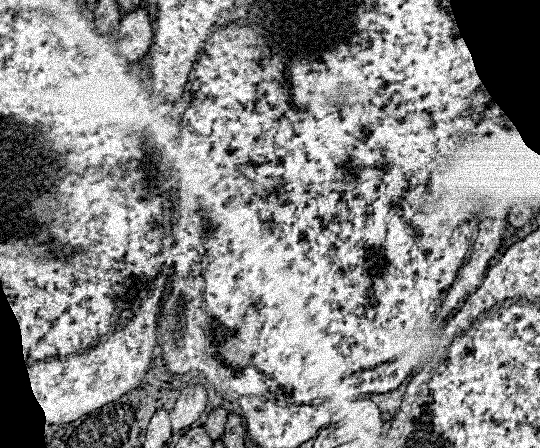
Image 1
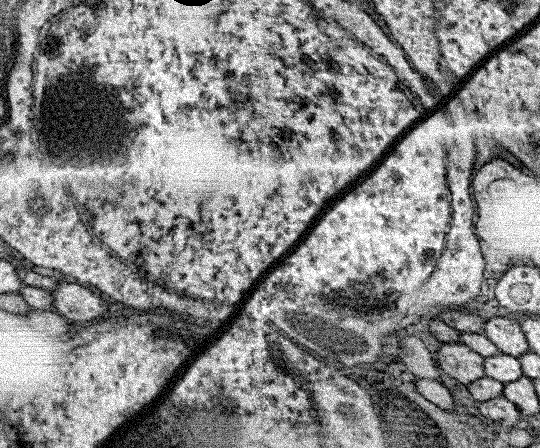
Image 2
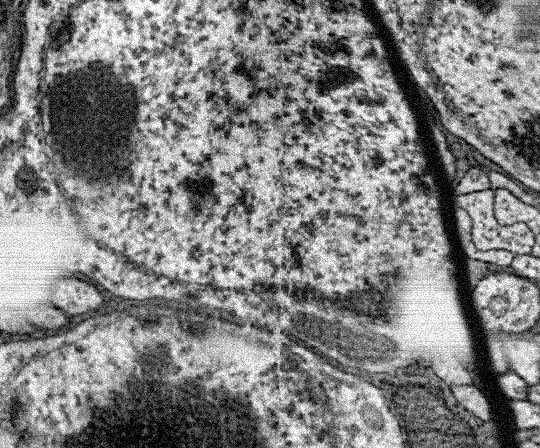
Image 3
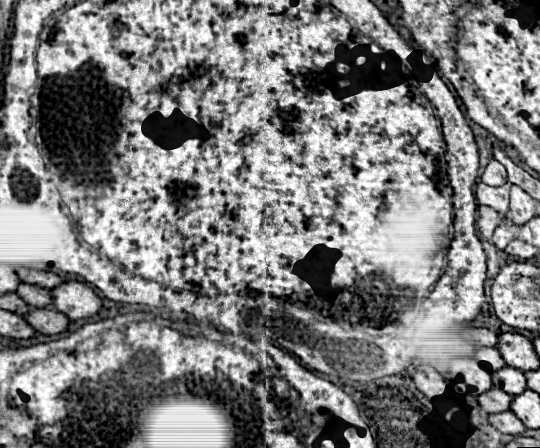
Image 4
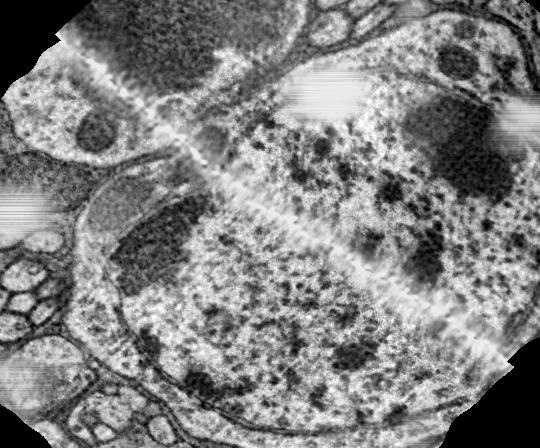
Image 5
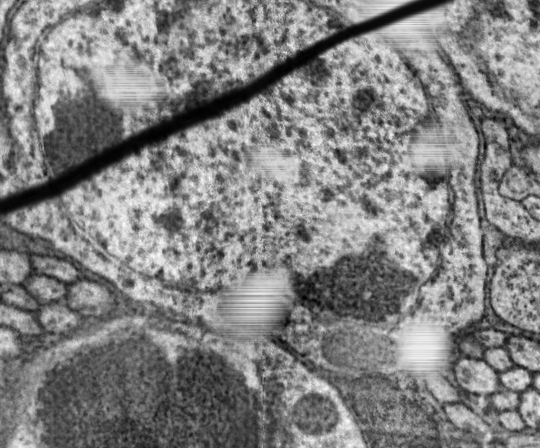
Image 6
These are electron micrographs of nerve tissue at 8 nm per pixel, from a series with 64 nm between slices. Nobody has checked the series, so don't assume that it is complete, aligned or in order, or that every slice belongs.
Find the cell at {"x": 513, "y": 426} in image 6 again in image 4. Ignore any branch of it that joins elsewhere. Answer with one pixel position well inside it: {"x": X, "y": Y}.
{"x": 508, "y": 423}

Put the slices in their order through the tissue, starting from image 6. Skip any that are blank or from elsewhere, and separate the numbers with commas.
6, 5, 4, 3, 2, 1

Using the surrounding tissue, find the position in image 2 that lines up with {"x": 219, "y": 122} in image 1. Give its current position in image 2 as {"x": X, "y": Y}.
{"x": 181, "y": 248}

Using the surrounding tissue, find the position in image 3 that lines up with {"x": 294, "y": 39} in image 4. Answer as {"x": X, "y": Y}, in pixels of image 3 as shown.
{"x": 309, "y": 35}

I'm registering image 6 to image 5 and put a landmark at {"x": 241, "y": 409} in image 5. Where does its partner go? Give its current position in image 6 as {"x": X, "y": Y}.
{"x": 424, "y": 117}

